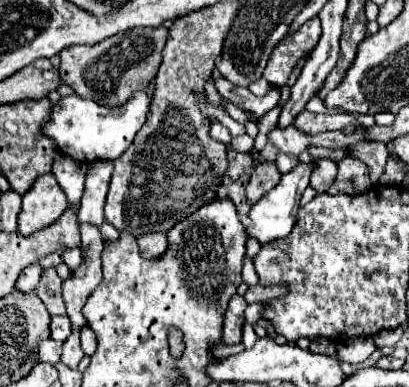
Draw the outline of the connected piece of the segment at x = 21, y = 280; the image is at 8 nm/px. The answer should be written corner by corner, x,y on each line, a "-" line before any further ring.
38,263
28,265
28,267
20,273
20,277
16,279
16,289
22,291
22,293
32,293
32,289
34,289
34,287
38,285
38,281
40,281
40,273
42,273
42,267
40,267

